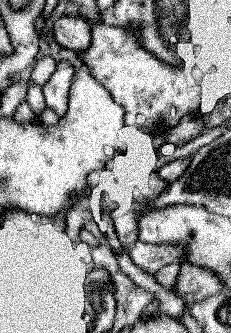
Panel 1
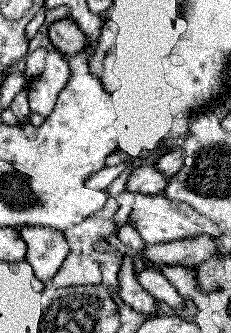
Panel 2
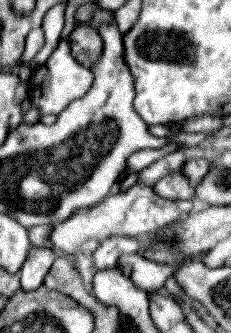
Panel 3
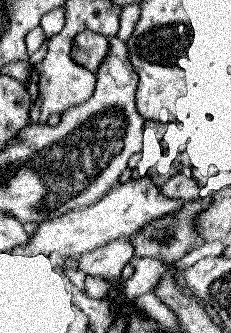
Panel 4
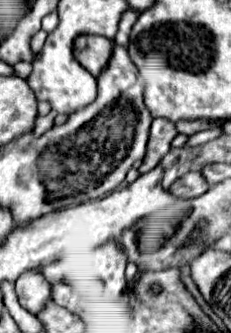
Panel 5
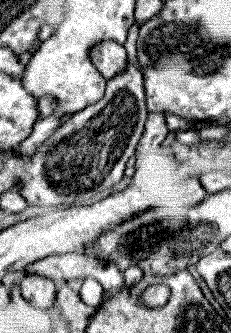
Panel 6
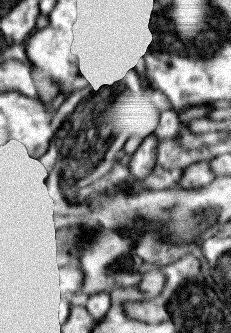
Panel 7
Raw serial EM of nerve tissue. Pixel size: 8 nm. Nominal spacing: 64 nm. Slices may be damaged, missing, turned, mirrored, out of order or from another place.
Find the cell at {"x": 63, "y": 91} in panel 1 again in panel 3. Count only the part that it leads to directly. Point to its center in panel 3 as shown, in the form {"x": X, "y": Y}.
{"x": 55, "y": 85}

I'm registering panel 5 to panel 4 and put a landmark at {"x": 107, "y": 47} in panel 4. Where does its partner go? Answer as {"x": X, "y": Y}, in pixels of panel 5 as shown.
{"x": 103, "y": 45}

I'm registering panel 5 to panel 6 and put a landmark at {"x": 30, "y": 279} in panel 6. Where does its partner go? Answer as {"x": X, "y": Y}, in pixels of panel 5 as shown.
{"x": 27, "y": 289}

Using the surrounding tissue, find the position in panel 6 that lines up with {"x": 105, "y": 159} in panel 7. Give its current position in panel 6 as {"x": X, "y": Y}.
{"x": 115, "y": 169}

